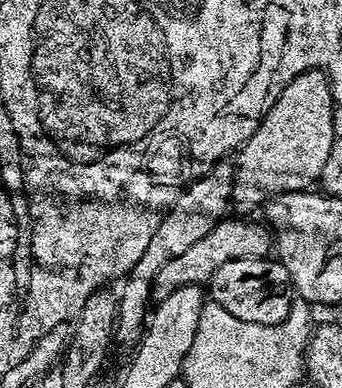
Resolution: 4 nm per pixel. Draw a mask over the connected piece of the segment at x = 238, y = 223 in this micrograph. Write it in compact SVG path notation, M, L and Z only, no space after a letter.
M222 219L216 226L212 226L212 230L208 230L208 234L204 234L204 238L188 246L184 254L171 258L168 262L164 262L164 266L160 266L160 270L156 270L154 280L150 284L151 301L157 302L168 298L168 294L180 290L180 286L205 285L212 278L212 274L220 270L220 266L224 266L224 262L229 260L271 255L272 236L265 223L253 224L250 220L230 219Z

